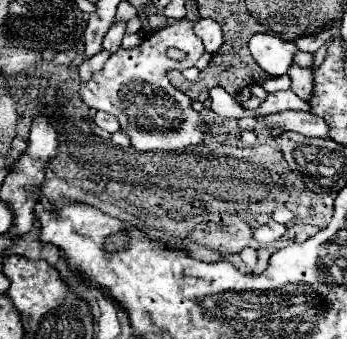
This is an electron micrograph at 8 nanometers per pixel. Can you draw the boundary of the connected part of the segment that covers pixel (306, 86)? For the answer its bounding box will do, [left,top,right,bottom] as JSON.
[289,64,313,100]

